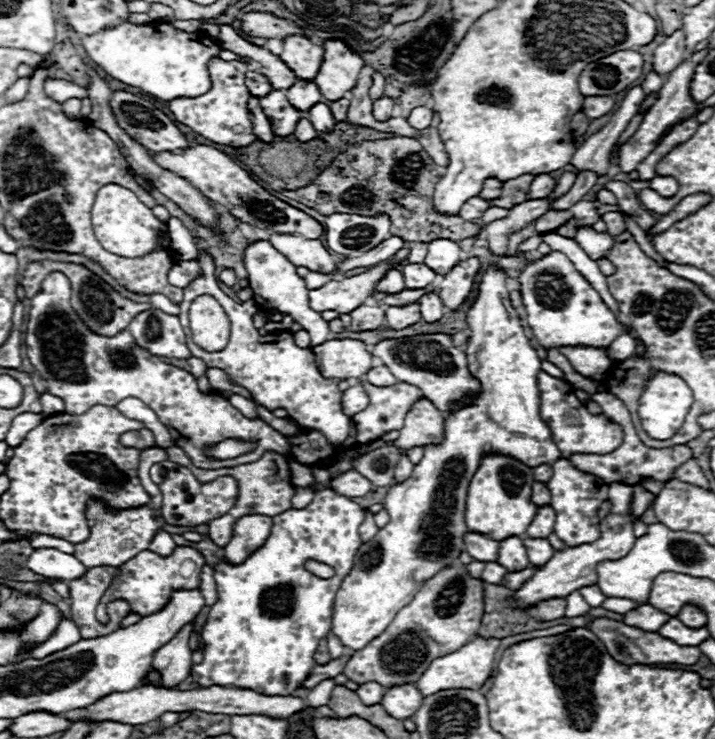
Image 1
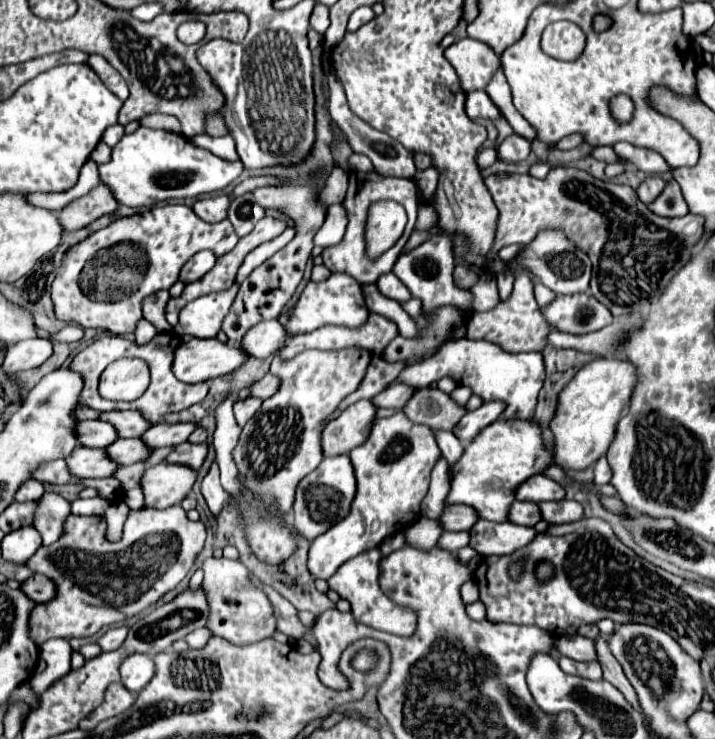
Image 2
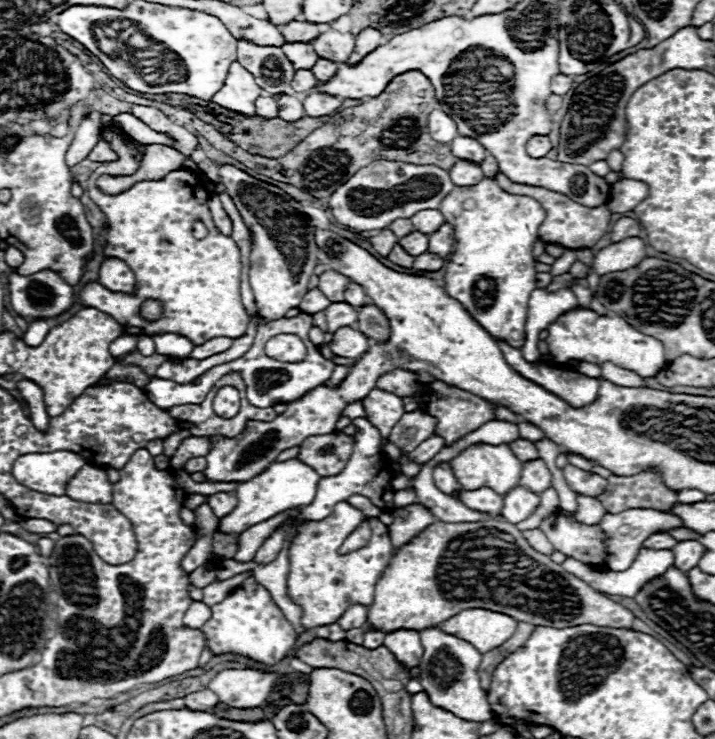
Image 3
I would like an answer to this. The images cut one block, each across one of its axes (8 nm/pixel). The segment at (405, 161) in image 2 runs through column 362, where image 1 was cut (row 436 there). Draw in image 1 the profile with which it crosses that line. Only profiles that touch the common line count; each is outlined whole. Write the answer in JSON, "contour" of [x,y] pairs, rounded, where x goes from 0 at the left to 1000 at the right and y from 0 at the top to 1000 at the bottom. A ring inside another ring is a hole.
{"contour":[[[185,582],[185,585],[176,585],[168,590],[168,601],[176,601],[176,604],[193,606],[193,609],[204,609],[204,606],[218,604],[218,595],[215,595],[213,582]]]}

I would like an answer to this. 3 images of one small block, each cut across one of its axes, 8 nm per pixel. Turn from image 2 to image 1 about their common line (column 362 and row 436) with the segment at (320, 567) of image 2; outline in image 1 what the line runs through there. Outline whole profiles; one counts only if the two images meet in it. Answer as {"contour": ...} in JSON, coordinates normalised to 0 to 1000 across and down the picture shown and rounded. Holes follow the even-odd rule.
{"contour":[[[685,360],[674,371],[669,398],[652,422],[652,438],[657,444],[657,457],[649,476],[655,484],[657,506],[671,517],[671,530],[669,536],[657,539],[652,549],[624,563],[621,595],[615,601],[596,601],[593,617],[579,631],[573,647],[543,663],[537,690],[545,696],[545,706],[529,717],[523,731],[509,733],[501,742],[501,752],[495,752],[495,769],[478,785],[464,825],[464,855],[490,880],[503,880],[517,866],[523,866],[523,861],[531,861],[551,839],[557,825],[582,806],[582,801],[596,785],[601,785],[601,779],[613,777],[621,766],[641,760],[641,752],[649,744],[646,720],[655,717],[649,709],[652,663],[677,614],[697,612],[705,617],[716,617],[741,633],[752,628],[772,628],[775,622],[780,622],[780,617],[786,617],[772,595],[769,579],[752,558],[755,528],[750,522],[750,506],[755,501],[755,484],[741,465],[741,457],[736,452],[736,444],[730,441],[723,419],[715,411],[705,365]]]}

